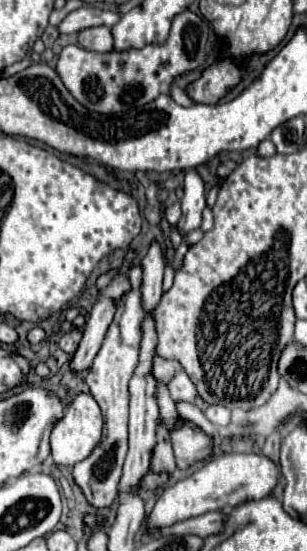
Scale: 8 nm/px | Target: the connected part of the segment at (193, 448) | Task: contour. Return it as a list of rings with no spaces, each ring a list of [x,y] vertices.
[[[177,419],[175,429],[171,429],[171,443],[181,471],[187,471],[193,463],[205,461],[213,455],[213,437],[201,427],[189,427],[185,419]]]

